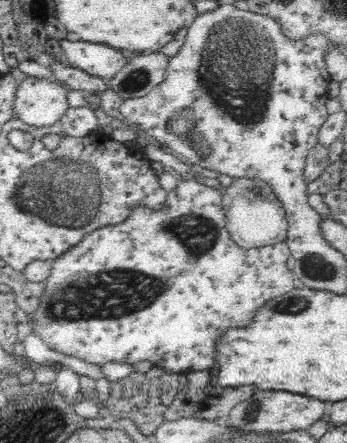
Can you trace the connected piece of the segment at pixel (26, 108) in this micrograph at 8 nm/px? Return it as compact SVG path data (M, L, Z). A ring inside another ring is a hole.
M51 74L22 76L16 93L16 116L34 126L49 126L60 122L77 101L79 96Z

